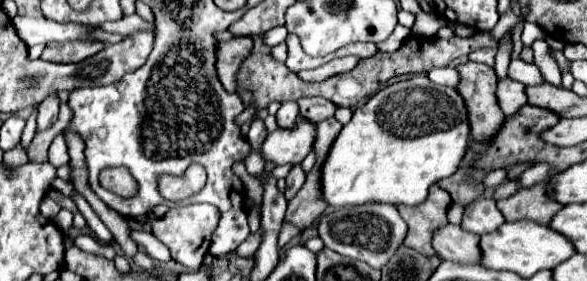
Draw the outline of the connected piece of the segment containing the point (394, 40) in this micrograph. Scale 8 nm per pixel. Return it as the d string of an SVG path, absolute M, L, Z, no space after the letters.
M396 25L394 33L392 33L386 41L378 43L378 49L380 49L380 51L396 51L396 49L406 41L408 35L410 35L410 29L402 27L402 25Z

